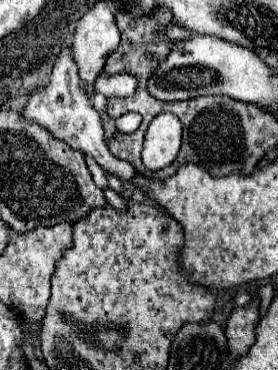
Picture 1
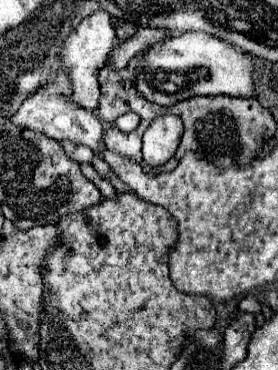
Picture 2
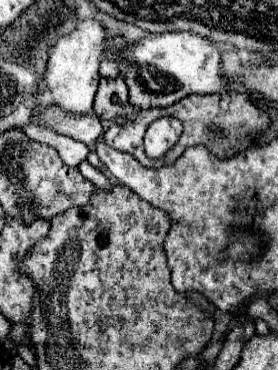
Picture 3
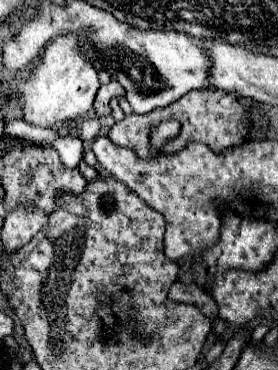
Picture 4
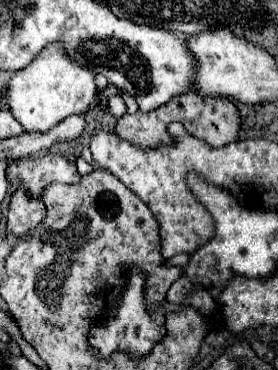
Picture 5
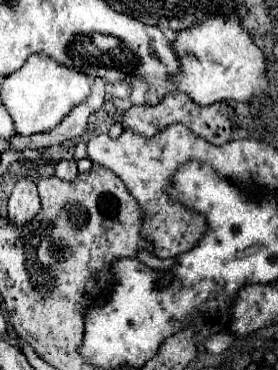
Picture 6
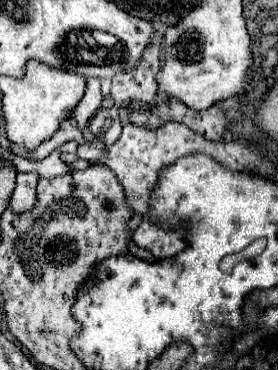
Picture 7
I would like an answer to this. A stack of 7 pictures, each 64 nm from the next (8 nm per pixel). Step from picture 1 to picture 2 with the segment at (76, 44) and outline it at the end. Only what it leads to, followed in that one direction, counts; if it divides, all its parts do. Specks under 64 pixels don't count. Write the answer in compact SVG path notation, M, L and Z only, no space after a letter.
M98 10L96 14L84 18L78 24L78 30L74 30L60 48L60 68L68 68L68 76L72 76L72 100L80 104L82 108L96 110L100 88L98 88L98 72L108 60L108 52L114 46L116 30L110 26L110 16L104 10Z

